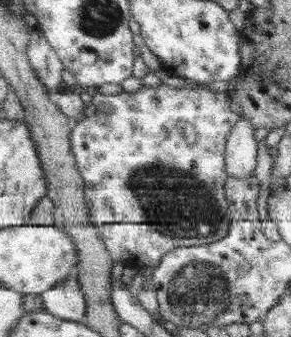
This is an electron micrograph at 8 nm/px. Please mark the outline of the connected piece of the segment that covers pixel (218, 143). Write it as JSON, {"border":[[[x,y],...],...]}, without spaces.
{"border":[[[170,85],[143,86],[136,92],[120,92],[116,95],[96,95],[95,103],[108,104],[111,108],[109,114],[97,111],[93,116],[88,116],[78,121],[71,133],[71,144],[74,149],[80,173],[85,181],[85,196],[89,205],[91,223],[104,237],[107,247],[118,259],[123,259],[128,266],[138,269],[150,267],[158,268],[168,252],[184,246],[210,245],[223,240],[231,231],[230,205],[227,200],[227,141],[235,125],[242,116],[236,115],[230,107],[231,98],[227,93],[212,91],[206,86],[192,88],[174,88]]]}

